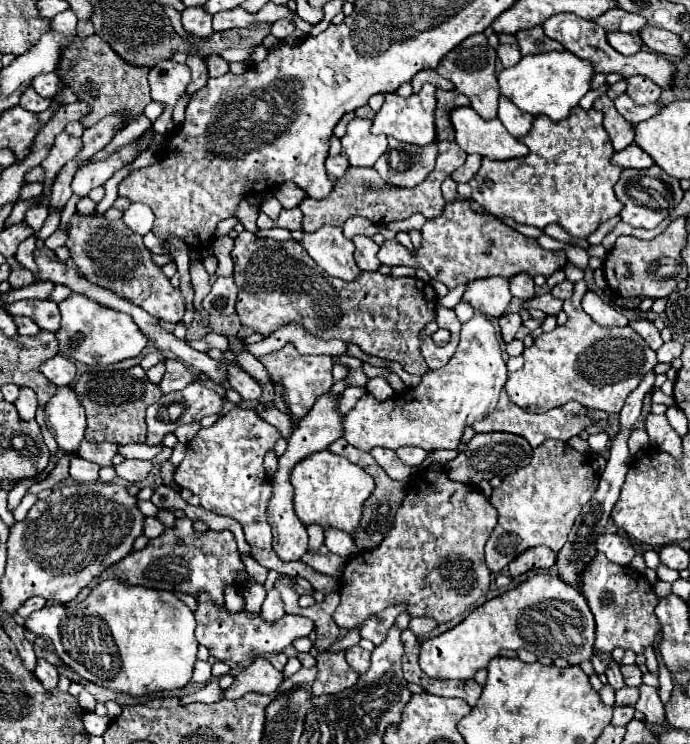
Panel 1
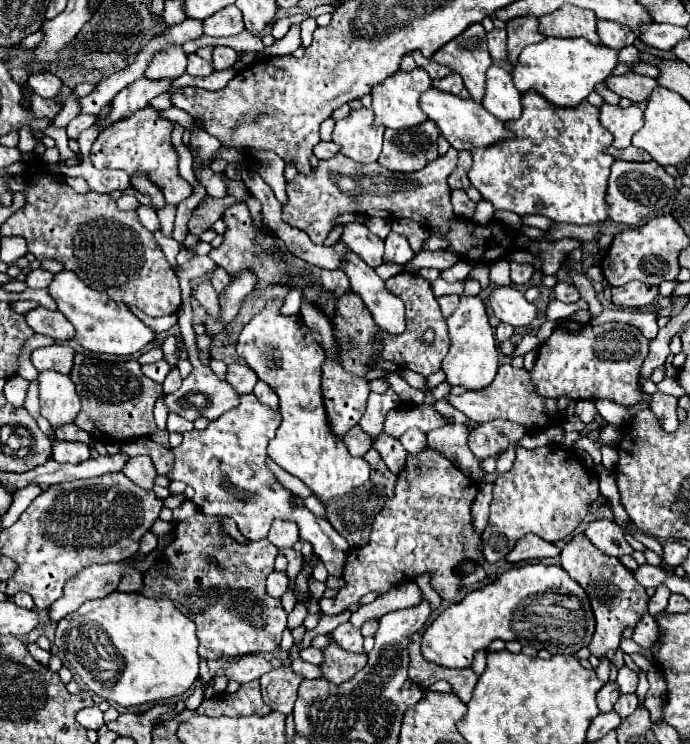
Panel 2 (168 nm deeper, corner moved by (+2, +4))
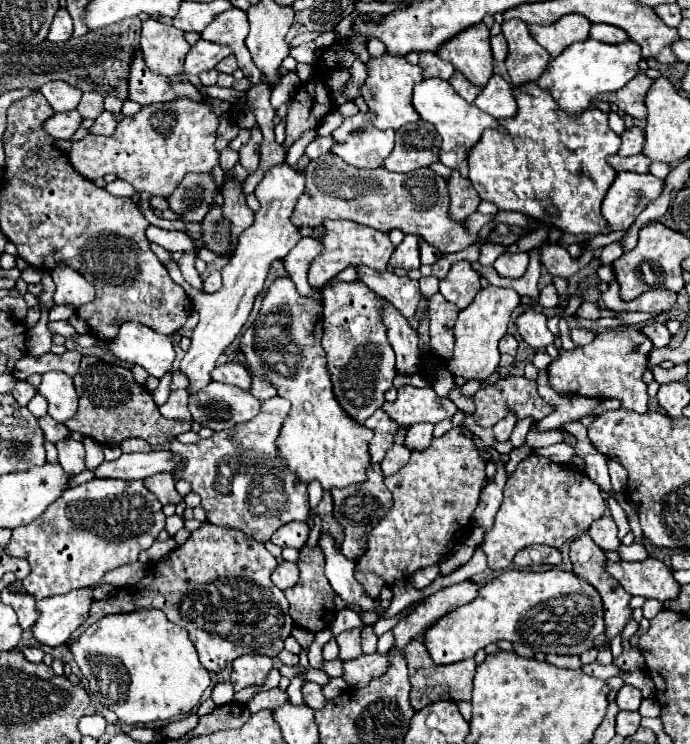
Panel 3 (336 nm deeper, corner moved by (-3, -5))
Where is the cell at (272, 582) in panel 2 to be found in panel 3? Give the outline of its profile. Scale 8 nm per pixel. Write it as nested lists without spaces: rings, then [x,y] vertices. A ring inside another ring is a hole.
[[[287,561],[281,563],[281,565],[275,569],[275,573],[271,575],[271,581],[273,581],[281,591],[287,591],[287,589],[295,587],[297,579],[299,579],[299,569],[297,569],[297,565],[295,565],[295,563],[287,563]]]

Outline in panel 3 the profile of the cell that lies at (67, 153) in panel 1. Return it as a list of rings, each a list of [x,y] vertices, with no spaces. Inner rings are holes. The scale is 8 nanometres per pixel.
[[[83,93],[77,111],[83,115],[83,119],[95,119],[103,111],[103,95],[97,93]]]

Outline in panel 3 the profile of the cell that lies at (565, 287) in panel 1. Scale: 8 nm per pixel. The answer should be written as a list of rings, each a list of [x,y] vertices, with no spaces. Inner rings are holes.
[[[585,301],[585,303],[579,305],[579,309],[577,309],[575,315],[583,317],[583,319],[599,319],[599,305]]]

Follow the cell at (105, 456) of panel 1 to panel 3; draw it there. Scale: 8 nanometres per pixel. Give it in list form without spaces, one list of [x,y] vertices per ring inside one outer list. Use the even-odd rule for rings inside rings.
[[[49,415],[41,417],[39,425],[41,425],[43,433],[45,433],[45,439],[51,441],[51,443],[57,443],[57,441],[63,441],[63,439],[71,437],[71,431],[61,423],[55,423],[55,419],[51,419]]]

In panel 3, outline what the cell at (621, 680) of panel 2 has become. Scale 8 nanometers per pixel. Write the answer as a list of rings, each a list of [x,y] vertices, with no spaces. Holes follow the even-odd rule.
[[[625,683],[625,685],[619,689],[619,693],[617,693],[617,705],[619,705],[621,709],[625,709],[625,711],[637,711],[639,705],[641,705],[641,701],[643,701],[641,691],[639,691],[637,687],[633,687],[633,685],[627,685],[627,683]]]

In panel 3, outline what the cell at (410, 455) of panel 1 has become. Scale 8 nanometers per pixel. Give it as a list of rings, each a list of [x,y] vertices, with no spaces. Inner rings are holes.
[[[417,423],[407,429],[405,445],[411,451],[423,451],[431,445],[431,439],[433,439],[433,425],[431,423]]]

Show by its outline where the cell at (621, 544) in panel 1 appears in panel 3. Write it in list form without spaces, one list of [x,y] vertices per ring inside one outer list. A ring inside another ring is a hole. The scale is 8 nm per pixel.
[[[599,519],[589,527],[591,539],[603,549],[603,551],[617,551],[621,541],[617,537],[617,525],[613,519]]]

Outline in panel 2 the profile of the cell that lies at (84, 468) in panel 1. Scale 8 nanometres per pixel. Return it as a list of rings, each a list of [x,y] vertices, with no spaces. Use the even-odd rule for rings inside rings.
[[[54,442],[52,458],[62,464],[78,464],[90,458],[90,448],[82,442]]]

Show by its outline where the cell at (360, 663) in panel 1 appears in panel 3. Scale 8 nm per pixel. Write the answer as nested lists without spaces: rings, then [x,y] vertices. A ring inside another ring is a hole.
[[[347,629],[347,631],[339,633],[335,639],[339,645],[339,659],[341,661],[355,659],[363,653],[361,651],[361,629]]]

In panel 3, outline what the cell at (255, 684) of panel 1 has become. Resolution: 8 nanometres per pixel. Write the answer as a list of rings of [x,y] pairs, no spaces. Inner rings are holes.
[[[241,655],[233,661],[231,683],[235,691],[243,691],[247,687],[261,687],[271,671],[273,663],[265,655]]]

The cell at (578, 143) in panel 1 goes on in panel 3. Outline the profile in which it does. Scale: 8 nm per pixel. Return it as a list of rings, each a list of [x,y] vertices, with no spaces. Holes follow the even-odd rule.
[[[537,83],[515,87],[519,111],[515,117],[501,121],[501,129],[487,129],[481,141],[469,153],[469,179],[483,201],[493,203],[499,211],[519,211],[537,221],[549,223],[573,235],[599,235],[605,231],[607,221],[601,215],[601,201],[611,187],[617,171],[607,163],[607,155],[617,153],[621,139],[607,125],[607,113],[601,109],[587,109],[583,115],[573,117],[561,111]]]

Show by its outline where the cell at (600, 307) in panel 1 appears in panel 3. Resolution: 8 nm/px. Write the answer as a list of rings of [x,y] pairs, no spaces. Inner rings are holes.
[[[545,243],[541,249],[543,249],[541,251],[543,265],[549,269],[553,277],[563,277],[563,279],[573,277],[586,267],[593,257],[593,251],[584,251],[579,258],[573,258],[561,245],[549,245],[549,243]]]

